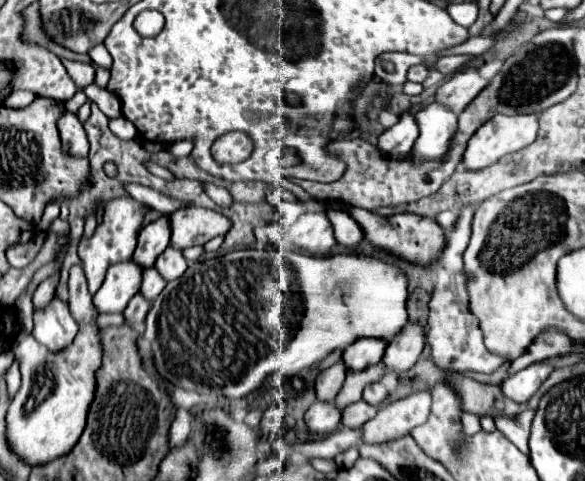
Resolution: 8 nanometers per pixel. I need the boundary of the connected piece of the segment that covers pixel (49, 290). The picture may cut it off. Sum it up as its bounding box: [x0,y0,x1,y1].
[33,270,59,310]

